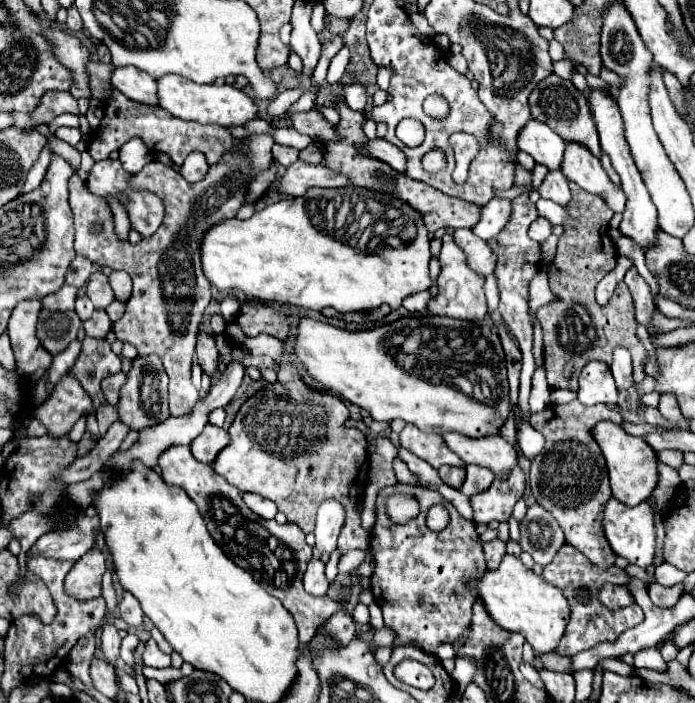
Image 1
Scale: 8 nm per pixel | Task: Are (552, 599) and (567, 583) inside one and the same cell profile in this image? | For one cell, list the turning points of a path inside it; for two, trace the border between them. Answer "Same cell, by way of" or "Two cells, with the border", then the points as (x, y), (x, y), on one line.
Two cells, with the border (542, 575), (547, 582), (550, 582), (565, 595), (570, 608), (570, 618), (564, 636), (561, 638), (557, 648), (555, 648), (555, 651)

